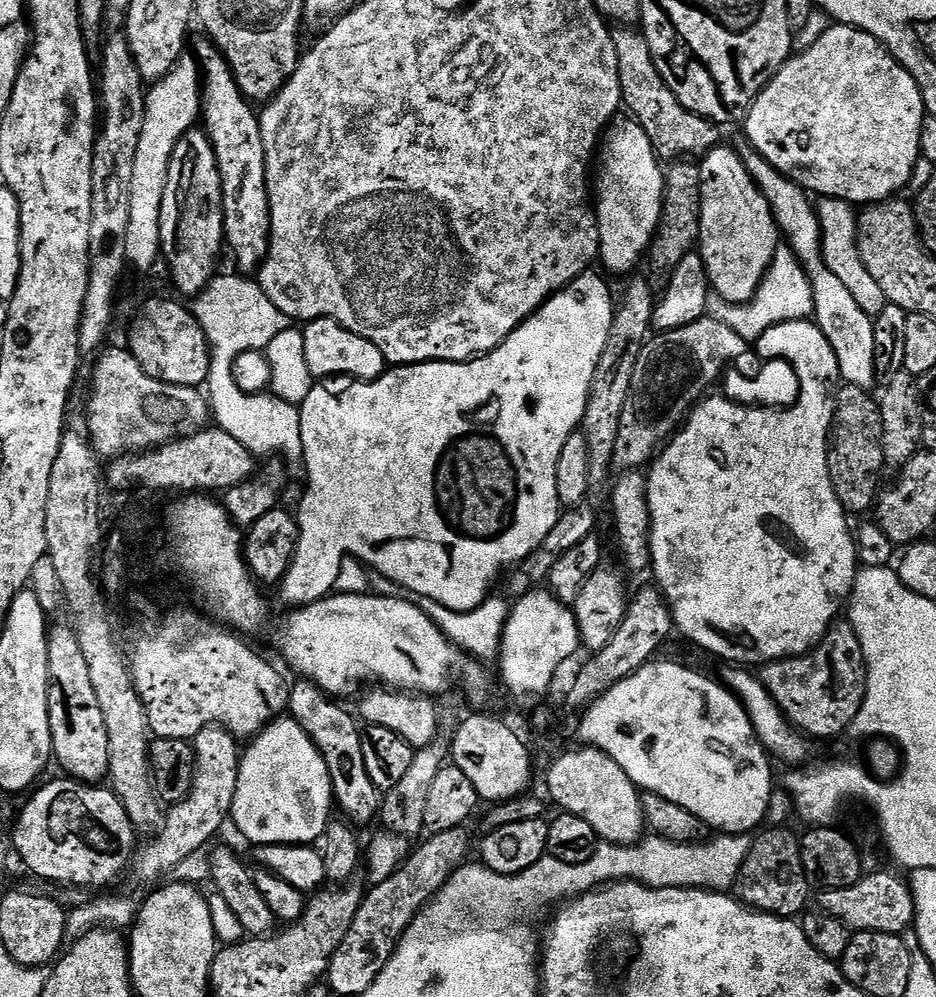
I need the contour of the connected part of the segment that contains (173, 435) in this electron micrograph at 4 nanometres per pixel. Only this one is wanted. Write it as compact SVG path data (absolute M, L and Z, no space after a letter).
M124 354L121 360L100 360L92 372L87 435L101 457L115 458L126 452L159 448L181 436L203 432L209 424L209 401L199 387L187 388L154 381L134 367L128 354Z

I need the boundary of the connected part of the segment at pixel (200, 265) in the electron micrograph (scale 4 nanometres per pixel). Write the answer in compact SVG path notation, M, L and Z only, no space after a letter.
M192 130L176 141L172 160L168 163L168 177L162 194L160 207L160 251L163 263L168 263L168 272L176 288L184 296L195 297L203 292L208 281L213 279L212 267L216 264L216 251L222 248L224 236L223 214L221 212L220 174L216 155L207 135Z

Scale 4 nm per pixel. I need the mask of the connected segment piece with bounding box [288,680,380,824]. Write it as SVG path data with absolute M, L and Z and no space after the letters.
M305 680L295 681L288 704L289 715L301 725L324 760L326 777L330 780L333 801L342 808L351 823L364 824L374 820L379 813L380 794L370 782L362 759L360 732L354 730L357 721L330 699L316 685Z

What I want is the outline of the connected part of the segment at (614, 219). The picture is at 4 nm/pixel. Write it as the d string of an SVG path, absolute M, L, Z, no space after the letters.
M612 140L605 146L604 165L596 184L596 236L600 239L600 260L612 272L628 272L639 262L640 256L642 260L662 215L666 182L662 168L660 172L661 165L651 144L637 140L629 144L624 140Z

